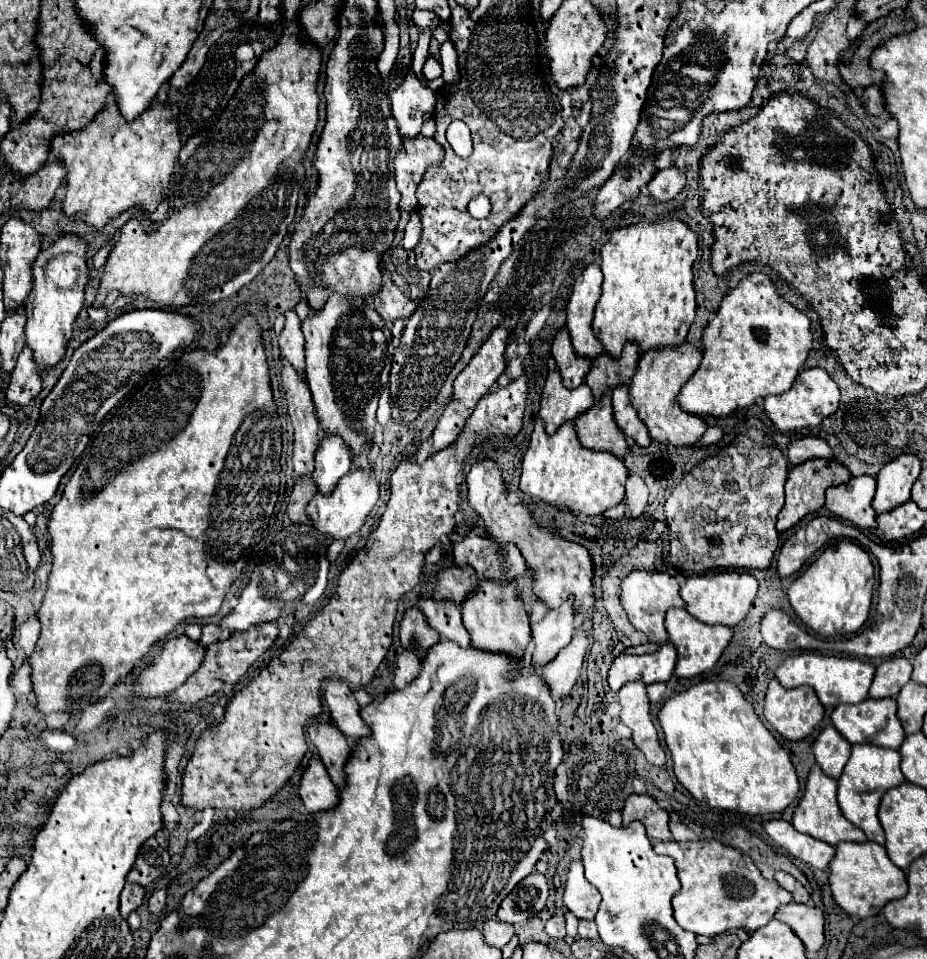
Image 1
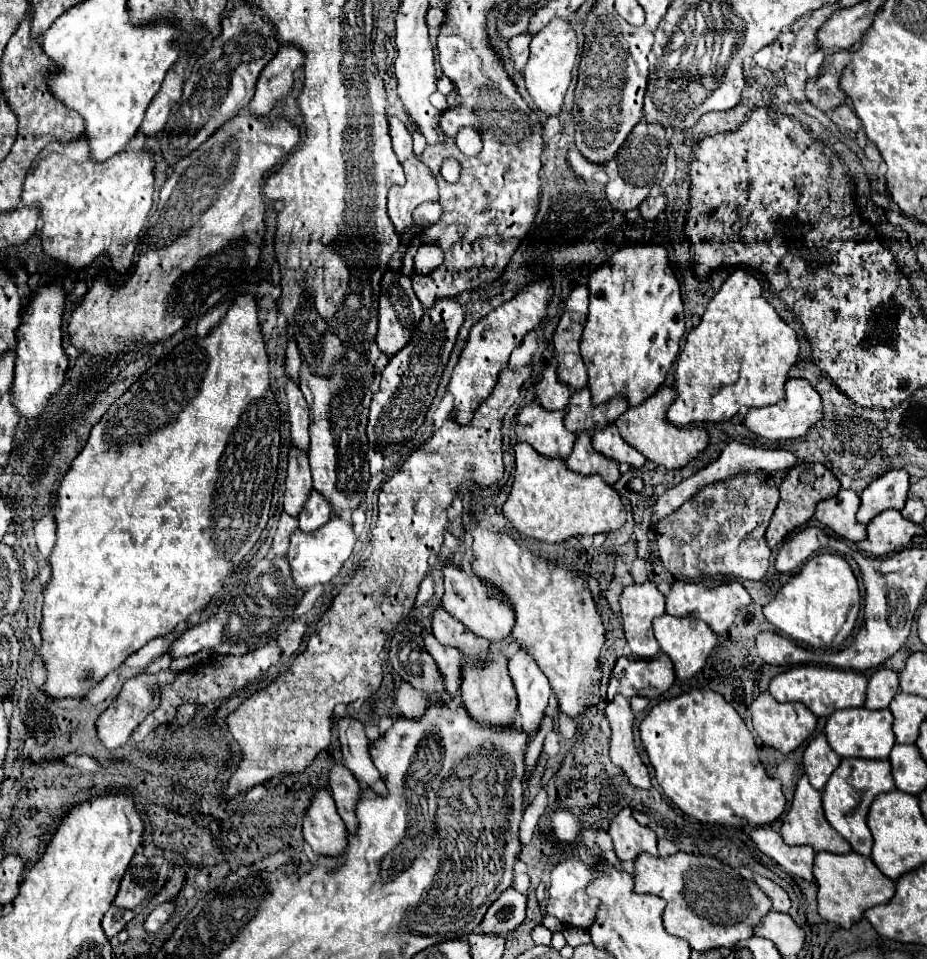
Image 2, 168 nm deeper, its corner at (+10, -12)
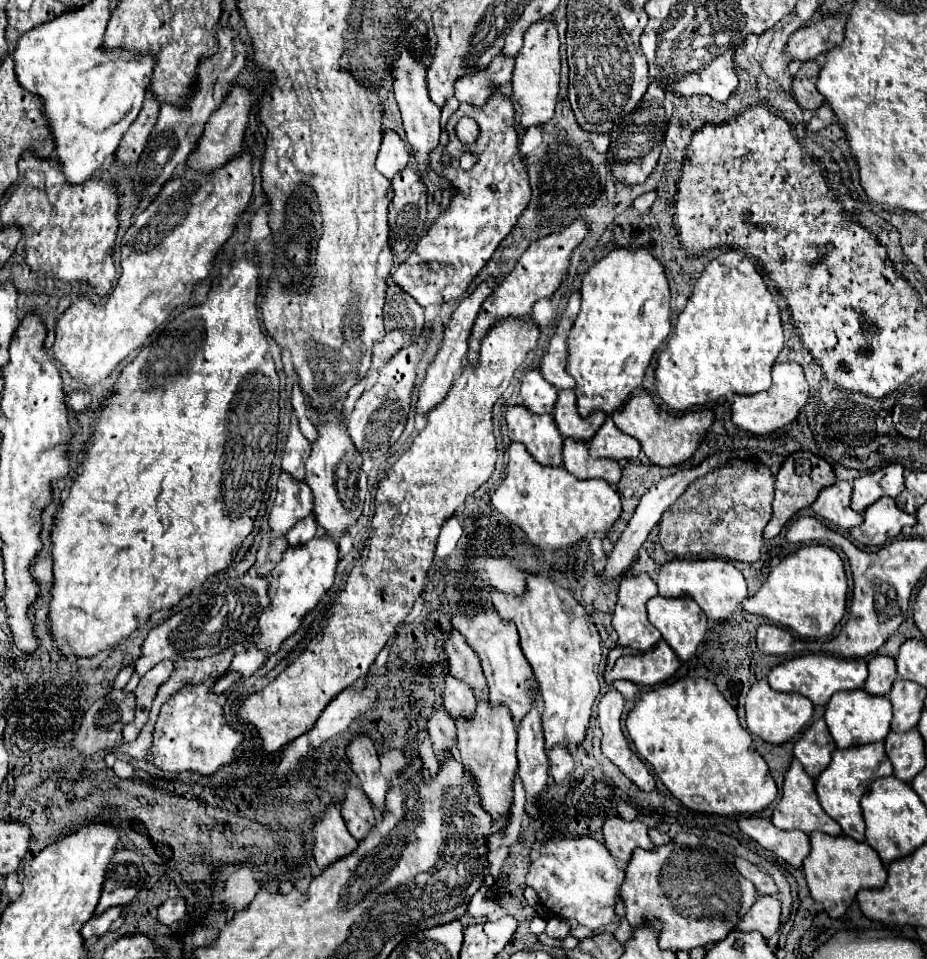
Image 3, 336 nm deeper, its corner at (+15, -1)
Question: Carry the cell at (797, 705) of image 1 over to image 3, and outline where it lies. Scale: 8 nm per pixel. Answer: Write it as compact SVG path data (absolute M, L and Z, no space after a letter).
M758 680L748 696L746 696L746 724L748 724L748 730L762 738L764 742L770 742L770 744L782 744L782 742L788 742L794 734L798 734L812 718L812 712L814 712L814 706L808 698L802 698L802 694L794 694L794 692L776 692L770 688L768 680Z

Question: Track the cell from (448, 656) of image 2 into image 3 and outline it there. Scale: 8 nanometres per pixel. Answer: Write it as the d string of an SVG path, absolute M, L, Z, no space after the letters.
M448 674L442 698L444 698L446 714L452 716L454 720L472 718L472 714L476 710L476 698L474 698L474 692L468 690L468 686L464 686L464 682L456 682L456 678L452 678Z

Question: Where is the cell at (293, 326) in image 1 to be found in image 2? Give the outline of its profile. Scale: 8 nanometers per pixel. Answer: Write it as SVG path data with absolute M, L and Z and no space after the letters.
M287 375L287 385L285 385L285 393L287 393L287 403L289 403L289 421L291 421L291 439L293 443L307 451L309 447L309 433L307 433L307 427L309 427L309 409L307 409L307 403L305 403L305 397L299 389L299 385Z

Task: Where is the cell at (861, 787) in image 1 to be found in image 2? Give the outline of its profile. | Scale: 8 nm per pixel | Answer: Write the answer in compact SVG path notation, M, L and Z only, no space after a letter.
M843 759L839 767L829 777L825 789L823 789L823 809L827 821L833 825L835 831L839 831L853 851L859 855L871 855L873 837L867 827L867 813L873 799L881 793L889 793L895 789L893 777L891 777L891 765L887 759Z

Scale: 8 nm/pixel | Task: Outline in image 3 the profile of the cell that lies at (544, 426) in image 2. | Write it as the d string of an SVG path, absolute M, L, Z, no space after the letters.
M512 406L506 412L508 436L526 446L530 456L542 466L562 466L562 442L550 414L532 414L524 406Z

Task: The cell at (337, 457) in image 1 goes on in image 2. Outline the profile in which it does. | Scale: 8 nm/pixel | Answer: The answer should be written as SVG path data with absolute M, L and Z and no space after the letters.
M313 489L305 501L303 511L299 513L299 529L305 531L319 529L319 525L325 525L325 521L329 521L329 517L331 517L329 501Z

